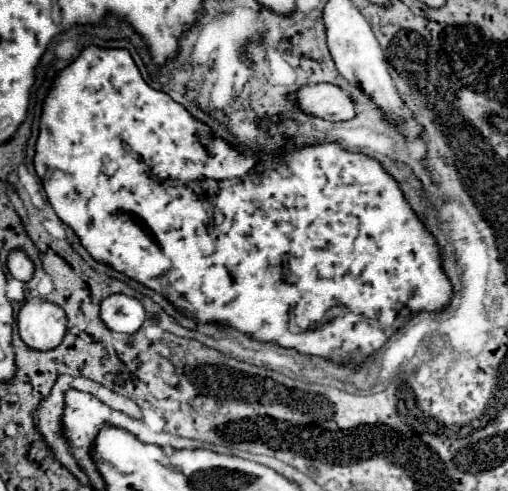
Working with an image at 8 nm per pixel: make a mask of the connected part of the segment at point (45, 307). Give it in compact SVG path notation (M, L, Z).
M26 299L18 313L22 341L30 349L54 349L66 333L66 313L56 303L44 299Z

